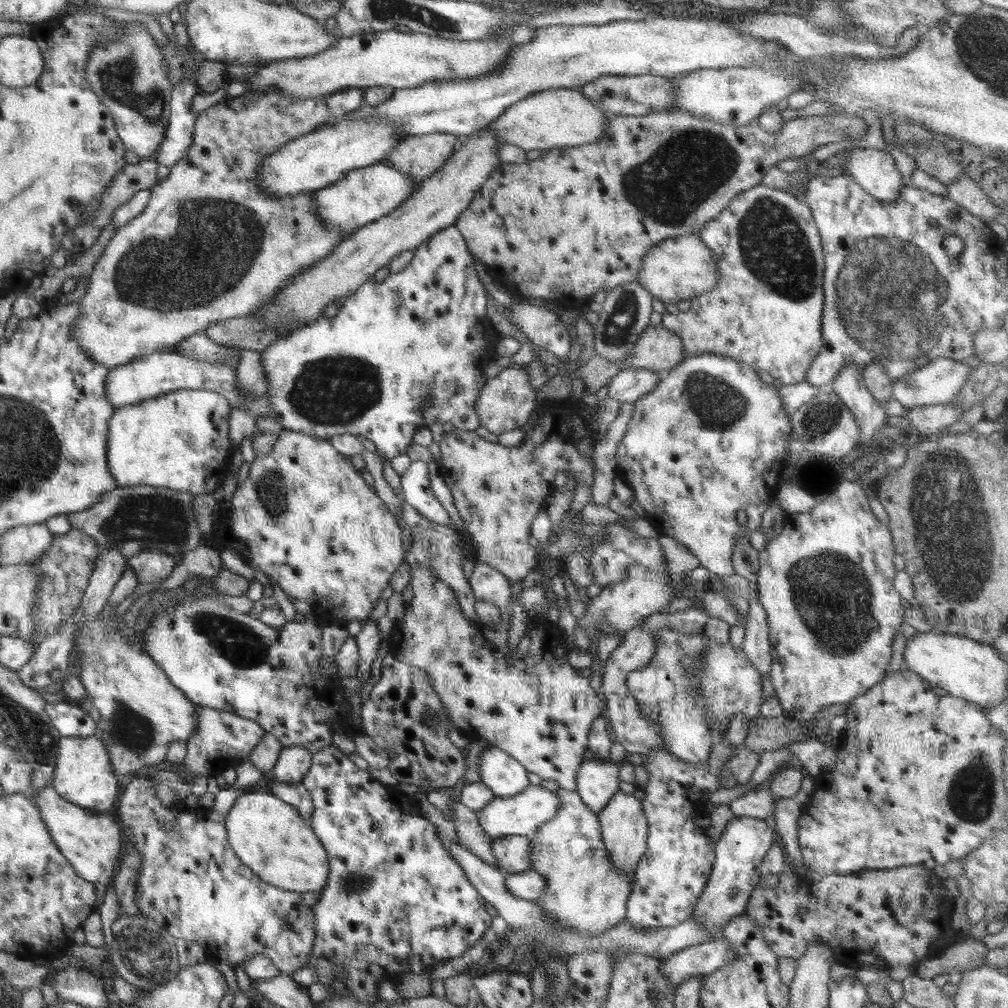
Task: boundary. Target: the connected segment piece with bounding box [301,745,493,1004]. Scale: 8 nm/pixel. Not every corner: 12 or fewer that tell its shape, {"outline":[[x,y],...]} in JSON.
{"outline":[[334,745],[306,966],[330,999],[462,956],[484,898],[397,786]]}

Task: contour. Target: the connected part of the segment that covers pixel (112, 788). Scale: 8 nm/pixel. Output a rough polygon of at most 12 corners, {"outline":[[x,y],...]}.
{"outline":[[94,735],[61,737],[51,786],[98,813],[120,780]]}

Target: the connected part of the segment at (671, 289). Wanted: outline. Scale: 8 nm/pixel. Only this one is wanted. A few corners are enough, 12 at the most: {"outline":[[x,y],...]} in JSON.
{"outline":[[698,234],[646,251],[635,281],[664,303],[714,288]]}

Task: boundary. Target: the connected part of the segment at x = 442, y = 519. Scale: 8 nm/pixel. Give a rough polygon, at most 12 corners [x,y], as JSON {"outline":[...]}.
{"outline":[[427,463],[401,474],[403,501],[436,524],[452,525],[430,486]]}

